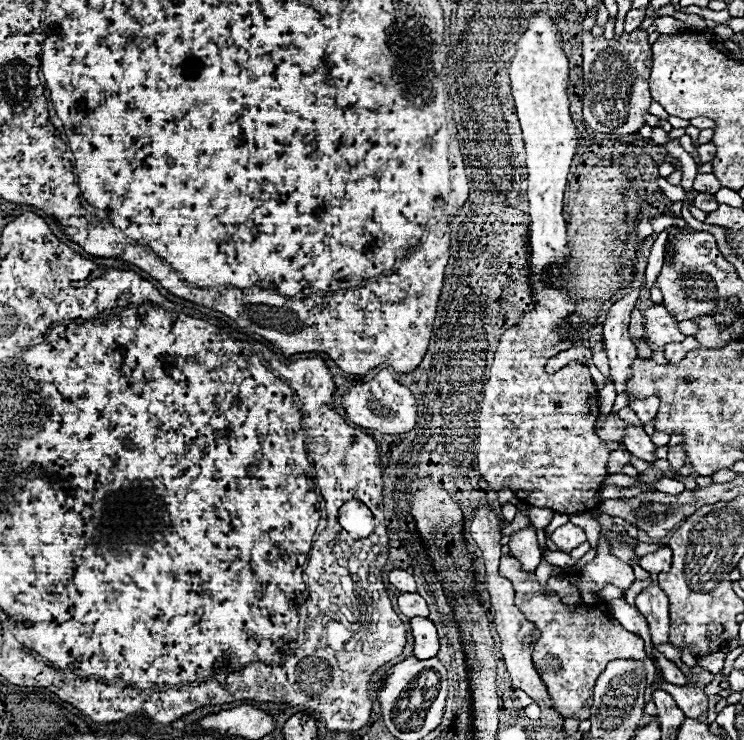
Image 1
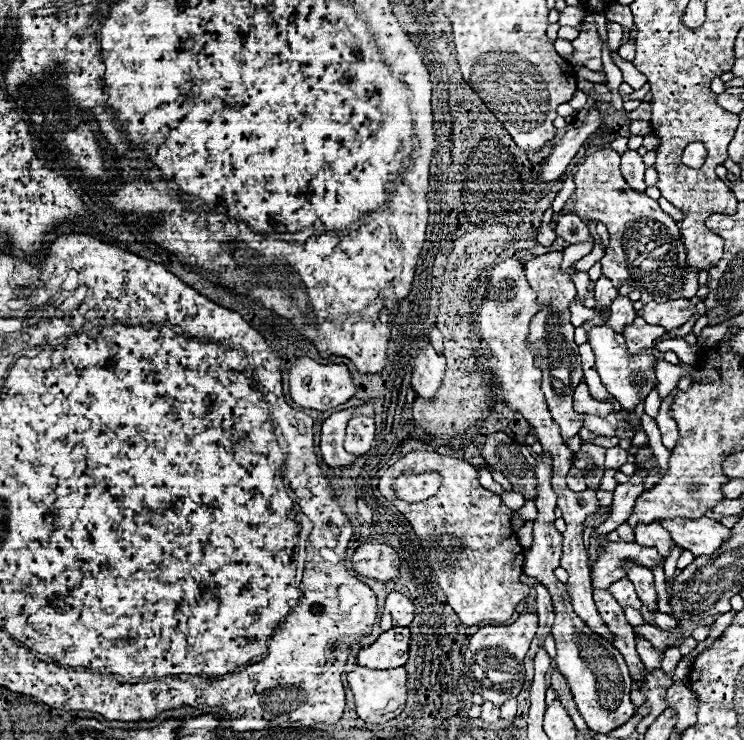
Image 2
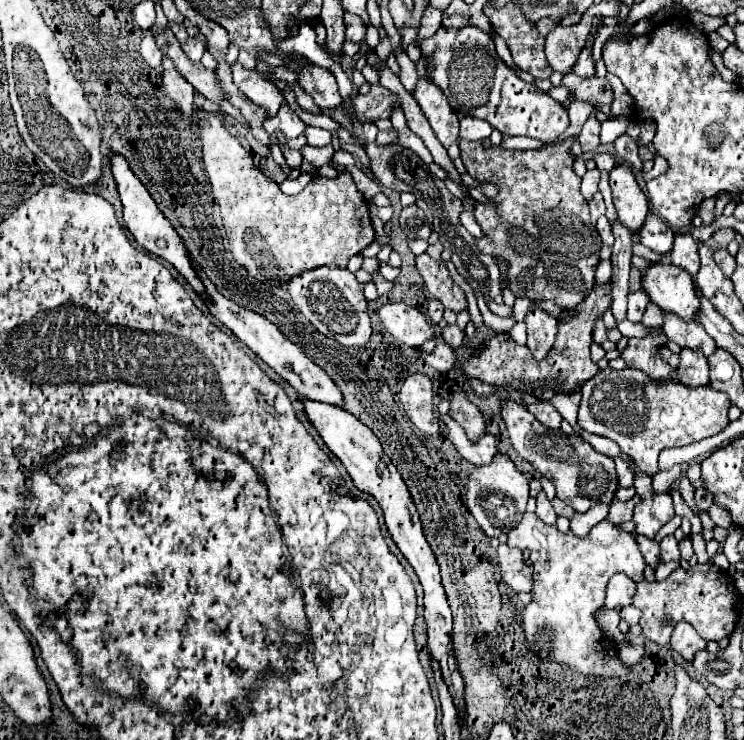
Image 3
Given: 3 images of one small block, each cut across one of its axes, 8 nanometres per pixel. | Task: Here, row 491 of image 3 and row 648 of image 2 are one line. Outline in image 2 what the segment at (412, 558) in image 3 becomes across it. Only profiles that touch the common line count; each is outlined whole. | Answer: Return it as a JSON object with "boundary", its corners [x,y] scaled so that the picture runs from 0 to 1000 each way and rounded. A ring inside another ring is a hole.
{"boundary":[[[524,849],[513,854],[503,870],[487,876],[478,886],[478,897],[495,903],[535,903],[548,892],[551,851],[548,849]]]}

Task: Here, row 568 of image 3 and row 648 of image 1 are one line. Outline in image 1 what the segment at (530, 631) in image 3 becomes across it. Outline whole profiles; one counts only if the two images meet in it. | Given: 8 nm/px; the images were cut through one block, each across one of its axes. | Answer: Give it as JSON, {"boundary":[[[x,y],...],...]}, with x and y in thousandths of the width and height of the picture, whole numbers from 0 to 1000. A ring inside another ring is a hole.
{"boundary":[[[806,722],[804,730],[804,749],[796,759],[790,759],[777,773],[761,773],[750,781],[739,781],[734,786],[734,795],[728,795],[720,784],[718,773],[706,773],[699,761],[688,751],[675,750],[671,765],[673,778],[687,785],[692,797],[691,814],[702,824],[702,830],[726,849],[726,862],[718,870],[715,892],[720,905],[726,908],[726,916],[737,927],[739,941],[745,943],[747,959],[758,970],[793,970],[793,954],[796,954],[796,930],[804,919],[804,914],[812,908],[815,897],[828,889],[849,889],[863,892],[868,897],[868,939],[867,949],[878,947],[876,924],[884,918],[887,931],[895,932],[906,941],[909,951],[925,970],[944,970],[941,976],[949,976],[952,962],[952,943],[946,932],[930,930],[930,927],[906,927],[895,922],[890,912],[884,912],[879,895],[866,881],[866,868],[855,857],[839,851],[828,835],[820,832],[815,816],[806,811],[806,797],[815,789],[824,789],[843,797],[852,786],[849,765],[844,768],[828,768],[833,754],[820,749],[823,730]]]}

